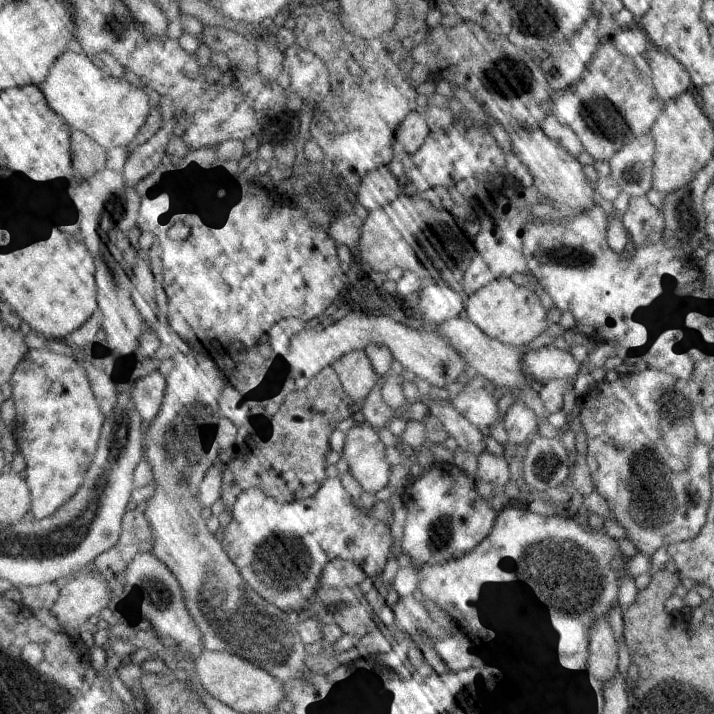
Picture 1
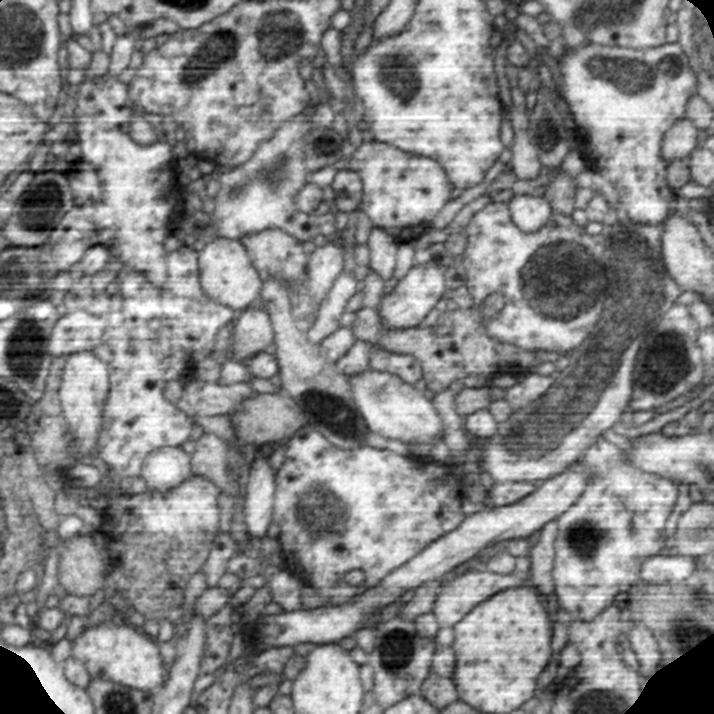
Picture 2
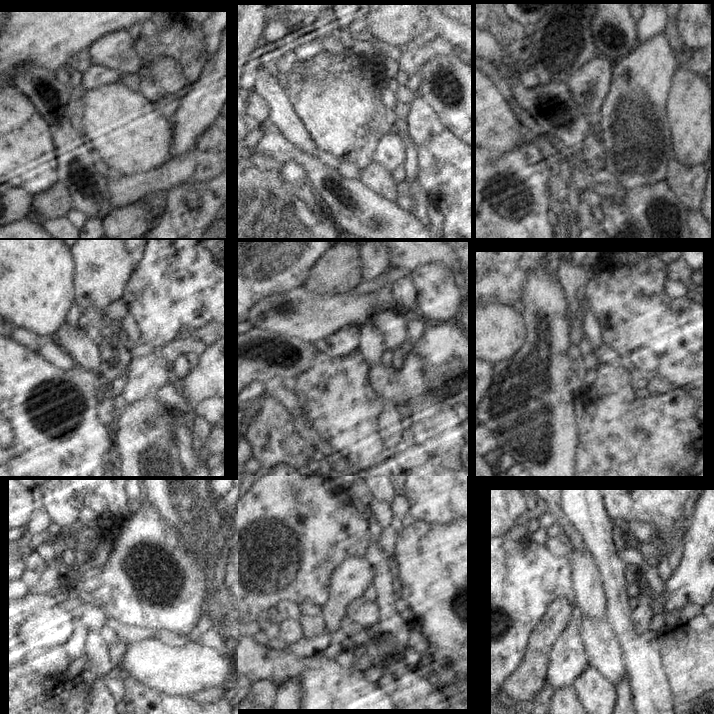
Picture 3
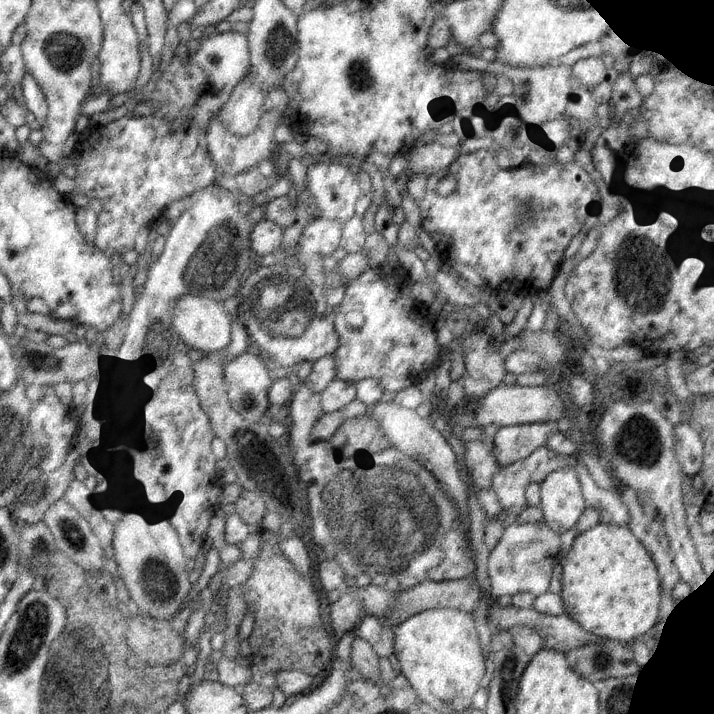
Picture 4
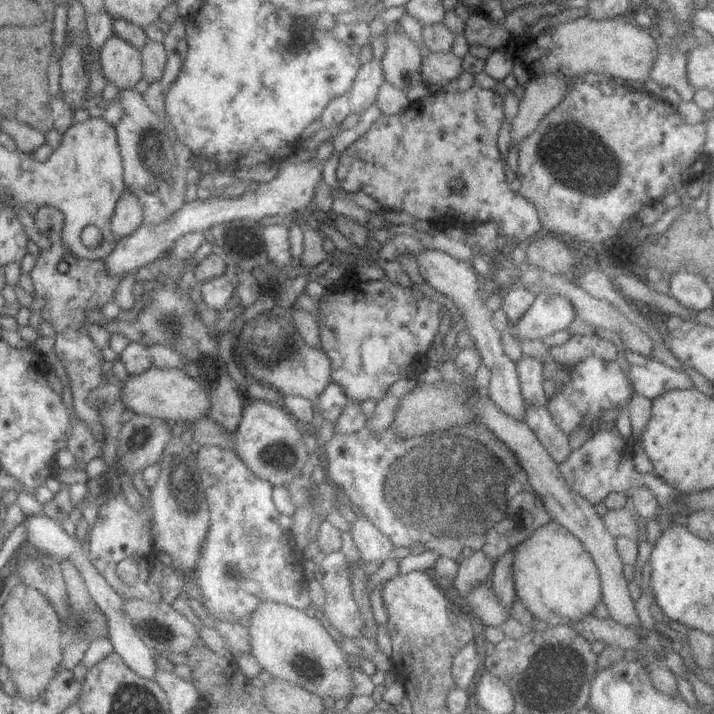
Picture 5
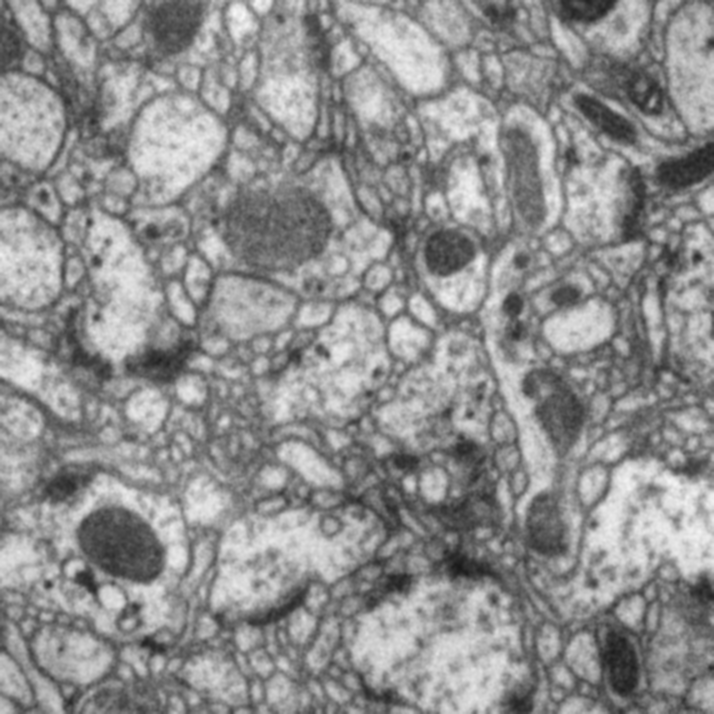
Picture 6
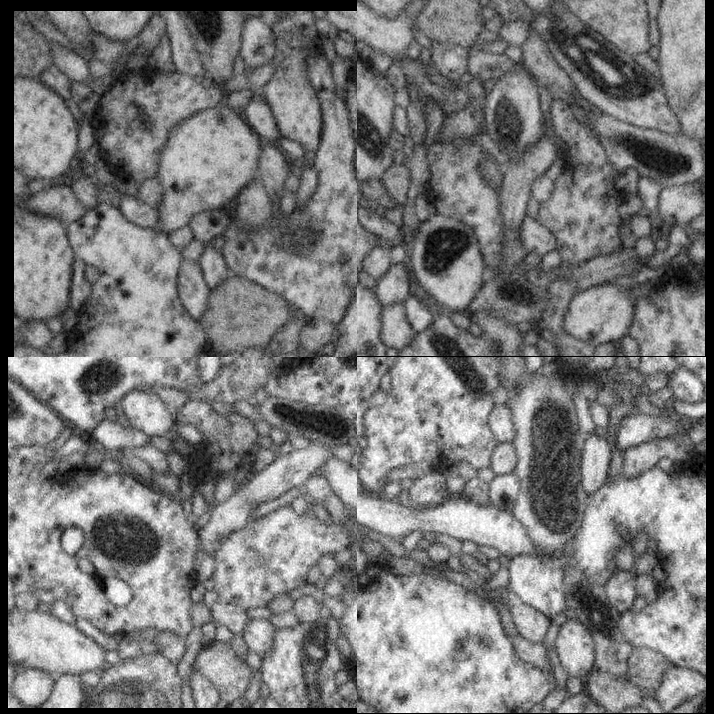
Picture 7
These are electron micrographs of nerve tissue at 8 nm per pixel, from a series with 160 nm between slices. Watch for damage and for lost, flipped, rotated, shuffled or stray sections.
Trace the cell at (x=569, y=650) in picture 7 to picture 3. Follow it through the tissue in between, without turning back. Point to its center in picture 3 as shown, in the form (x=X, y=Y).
(x=597, y=696)

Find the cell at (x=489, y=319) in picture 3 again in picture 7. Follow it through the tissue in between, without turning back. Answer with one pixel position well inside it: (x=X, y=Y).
(x=601, y=314)

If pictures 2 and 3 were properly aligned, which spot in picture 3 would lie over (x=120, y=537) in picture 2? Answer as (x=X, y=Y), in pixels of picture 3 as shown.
(x=373, y=65)

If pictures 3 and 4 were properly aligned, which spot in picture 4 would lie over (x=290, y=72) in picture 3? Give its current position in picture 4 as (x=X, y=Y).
(x=286, y=645)

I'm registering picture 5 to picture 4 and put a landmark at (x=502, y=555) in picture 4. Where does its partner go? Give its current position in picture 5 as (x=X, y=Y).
(x=577, y=464)

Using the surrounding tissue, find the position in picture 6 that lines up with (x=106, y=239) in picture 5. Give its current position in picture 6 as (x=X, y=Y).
(x=604, y=483)

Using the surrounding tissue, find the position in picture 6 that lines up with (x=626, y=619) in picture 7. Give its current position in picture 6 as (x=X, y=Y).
(x=634, y=620)

